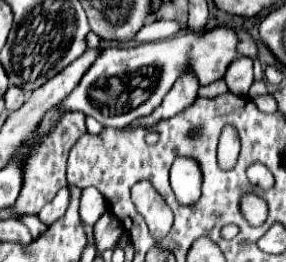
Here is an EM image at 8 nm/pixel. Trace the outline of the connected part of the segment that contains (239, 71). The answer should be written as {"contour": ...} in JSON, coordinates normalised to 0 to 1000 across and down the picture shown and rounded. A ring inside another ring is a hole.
{"contour":[[[832,221],[825,237],[811,237],[811,252],[797,260],[797,282],[783,290],[797,344],[825,366],[867,366],[874,321],[881,321],[881,221]]]}

